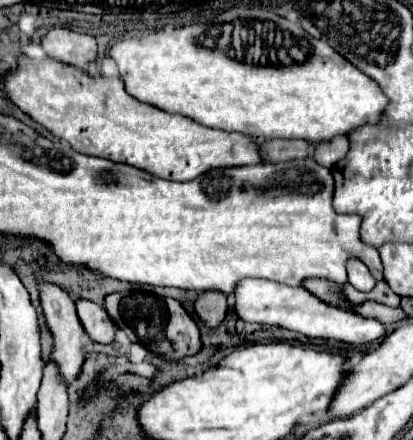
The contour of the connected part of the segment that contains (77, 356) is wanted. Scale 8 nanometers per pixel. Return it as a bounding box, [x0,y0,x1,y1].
[39,282,85,384]

